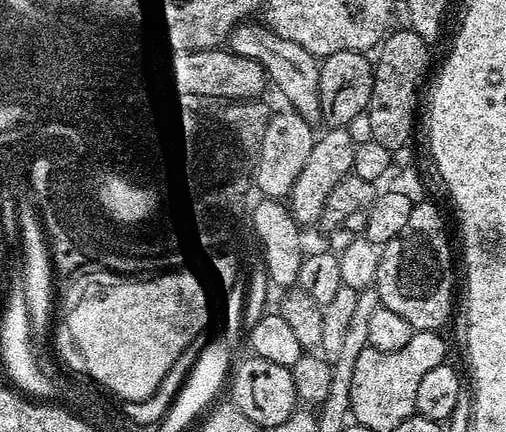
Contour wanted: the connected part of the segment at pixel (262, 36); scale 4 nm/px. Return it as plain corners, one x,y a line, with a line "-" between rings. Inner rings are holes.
245,21
239,23
228,36
228,47
235,55
256,59
281,95
289,102
288,105
313,129
323,124
319,103
319,60
317,56
303,49
294,41
278,37
272,29
265,24

